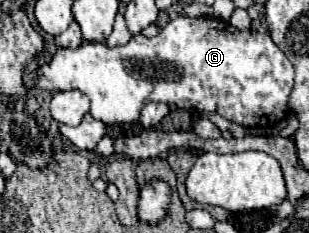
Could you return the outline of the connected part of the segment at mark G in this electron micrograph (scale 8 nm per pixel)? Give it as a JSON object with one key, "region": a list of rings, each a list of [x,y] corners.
{"region":[[[179,16],[179,18],[173,18],[163,30],[159,36],[155,38],[147,38],[147,36],[133,36],[125,46],[115,46],[115,48],[109,48],[107,44],[103,42],[83,42],[77,50],[69,50],[69,48],[61,48],[57,50],[57,54],[53,56],[53,60],[45,66],[39,68],[39,86],[43,90],[51,90],[51,92],[59,92],[59,90],[81,90],[89,96],[91,100],[91,116],[95,120],[101,120],[105,124],[131,124],[131,122],[137,122],[139,120],[139,112],[143,108],[143,104],[149,100],[153,102],[167,102],[169,106],[177,106],[177,108],[185,108],[185,110],[197,110],[201,114],[207,114],[207,112],[217,112],[221,114],[223,118],[227,118],[229,122],[235,122],[235,124],[241,124],[241,126],[269,126],[271,122],[275,124],[277,120],[283,120],[289,112],[287,108],[287,98],[291,94],[291,88],[293,88],[293,64],[287,60],[287,56],[275,46],[275,42],[271,40],[269,34],[259,34],[255,30],[237,30],[233,28],[229,22],[225,20],[215,20],[215,18],[191,18],[191,16]]]}

